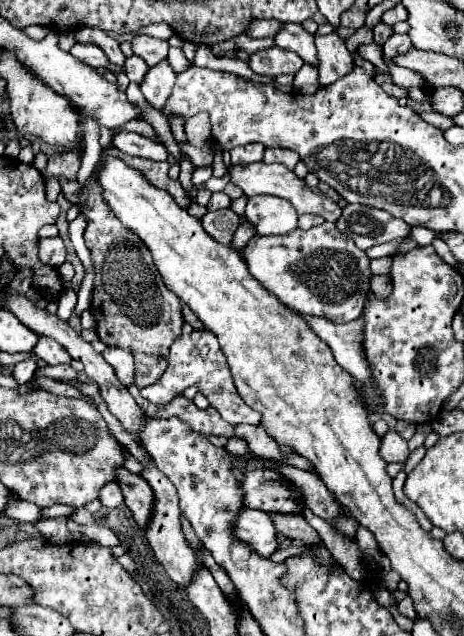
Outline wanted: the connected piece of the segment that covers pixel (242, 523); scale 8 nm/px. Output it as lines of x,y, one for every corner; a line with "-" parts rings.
242,508
238,518
234,518
234,536
240,538
240,542
246,542
258,556
264,558
270,556
278,546
272,520
262,510

